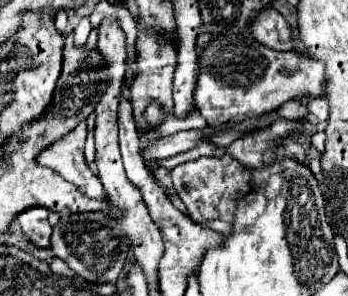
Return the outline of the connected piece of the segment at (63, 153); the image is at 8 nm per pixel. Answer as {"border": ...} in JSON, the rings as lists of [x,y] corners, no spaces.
{"border":[[[80,122],[76,130],[64,136],[60,142],[42,150],[38,162],[58,172],[64,180],[76,184],[86,196],[106,198],[102,182],[88,168],[84,160],[84,140],[86,140],[86,122]]]}

